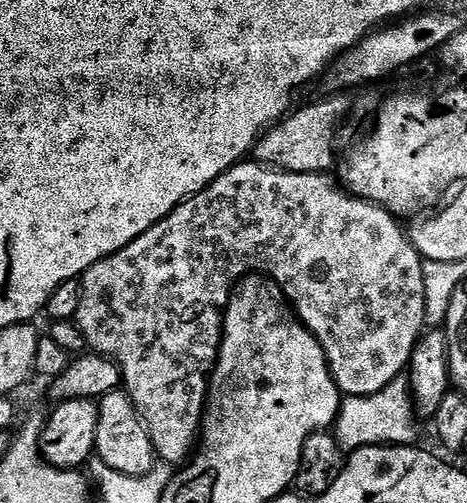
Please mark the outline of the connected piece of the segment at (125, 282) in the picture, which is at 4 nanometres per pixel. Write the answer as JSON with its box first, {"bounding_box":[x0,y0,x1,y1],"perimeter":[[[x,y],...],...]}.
{"bounding_box":[74,159,426,477],"perimeter":[[[248,159],[235,165],[218,179],[214,179],[214,183],[203,189],[201,193],[186,198],[177,209],[170,211],[170,215],[166,215],[158,224],[150,227],[150,231],[138,235],[134,243],[94,263],[94,267],[87,269],[80,281],[82,303],[78,303],[74,320],[82,331],[82,335],[86,335],[86,343],[91,352],[101,353],[102,356],[109,357],[111,361],[118,363],[122,371],[123,389],[123,391],[101,397],[98,402],[95,456],[100,457],[102,463],[106,463],[106,467],[114,467],[114,471],[127,477],[146,475],[146,471],[150,471],[152,466],[157,464],[158,458],[165,465],[180,467],[193,456],[198,445],[198,434],[202,429],[204,406],[208,403],[208,387],[212,380],[212,370],[216,368],[216,360],[220,354],[220,341],[224,338],[224,311],[232,298],[236,282],[249,275],[267,275],[279,285],[296,316],[318,339],[341,394],[350,397],[374,395],[382,391],[382,387],[386,387],[391,381],[397,380],[407,370],[408,362],[412,360],[414,347],[420,342],[425,332],[426,299],[422,279],[422,267],[425,260],[413,247],[411,236],[405,230],[403,233],[396,226],[396,221],[397,218],[380,205],[366,201],[363,197],[353,197],[335,176],[328,173],[285,173],[283,169],[269,169],[267,165]]]}

